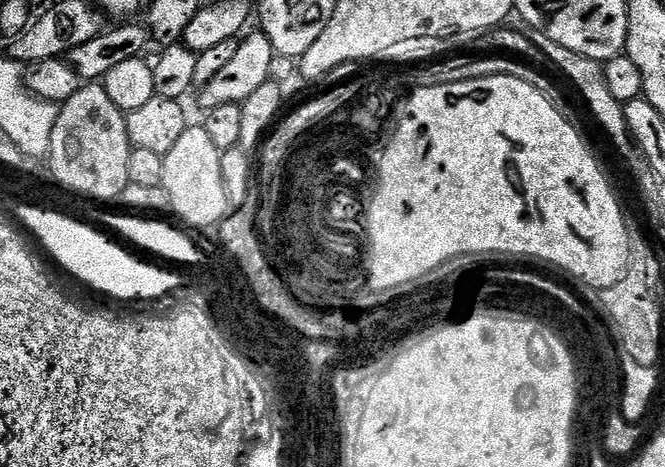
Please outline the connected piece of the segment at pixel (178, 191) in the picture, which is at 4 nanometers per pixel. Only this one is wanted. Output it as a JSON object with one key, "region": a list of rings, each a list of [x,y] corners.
{"region":[[[189,126],[174,142],[174,147],[164,155],[163,190],[168,195],[171,211],[176,211],[192,228],[219,225],[230,209],[226,186],[222,182],[222,162],[218,146],[202,126]]]}

